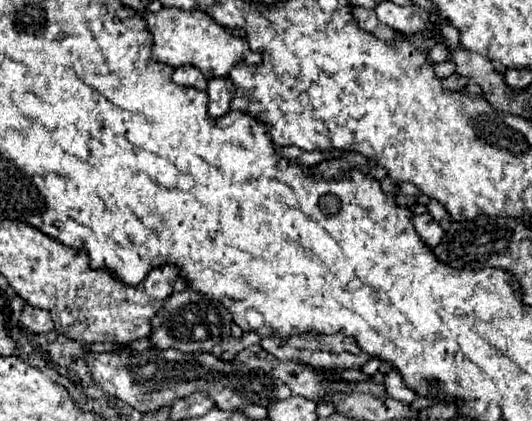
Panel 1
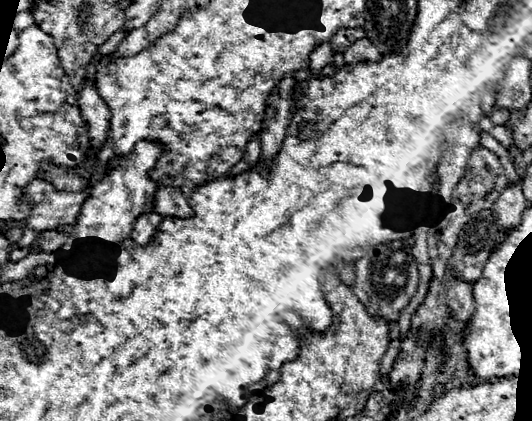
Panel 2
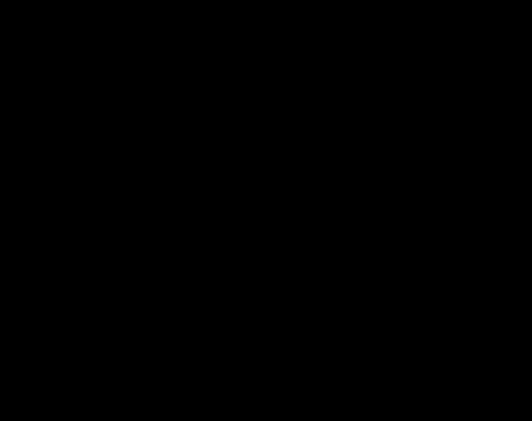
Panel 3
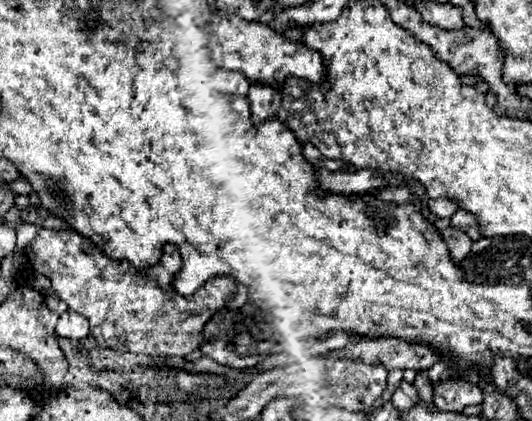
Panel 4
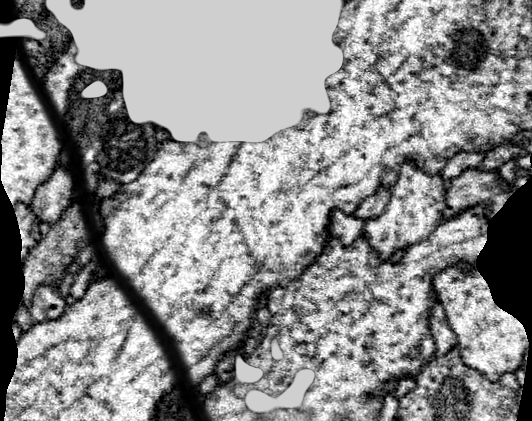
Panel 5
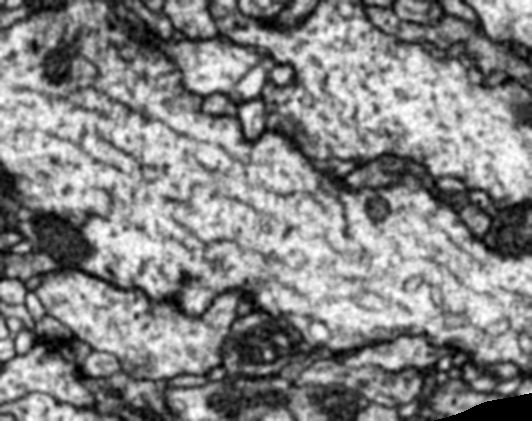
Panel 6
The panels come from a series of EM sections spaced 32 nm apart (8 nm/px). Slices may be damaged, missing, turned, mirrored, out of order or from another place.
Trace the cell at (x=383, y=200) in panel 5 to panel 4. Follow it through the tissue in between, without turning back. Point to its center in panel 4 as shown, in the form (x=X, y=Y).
(x=228, y=82)

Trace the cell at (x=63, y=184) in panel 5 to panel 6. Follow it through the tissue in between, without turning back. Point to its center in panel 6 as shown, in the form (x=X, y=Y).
(x=376, y=420)

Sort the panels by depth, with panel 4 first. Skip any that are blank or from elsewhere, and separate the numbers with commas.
4, 2, 6, 1, 5

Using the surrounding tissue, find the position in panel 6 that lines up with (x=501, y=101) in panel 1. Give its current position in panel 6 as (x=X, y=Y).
(x=531, y=82)

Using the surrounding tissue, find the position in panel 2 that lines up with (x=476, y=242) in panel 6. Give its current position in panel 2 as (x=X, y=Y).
(x=381, y=57)

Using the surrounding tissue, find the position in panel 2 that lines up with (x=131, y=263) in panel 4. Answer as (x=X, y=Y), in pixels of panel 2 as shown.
(x=286, y=361)

